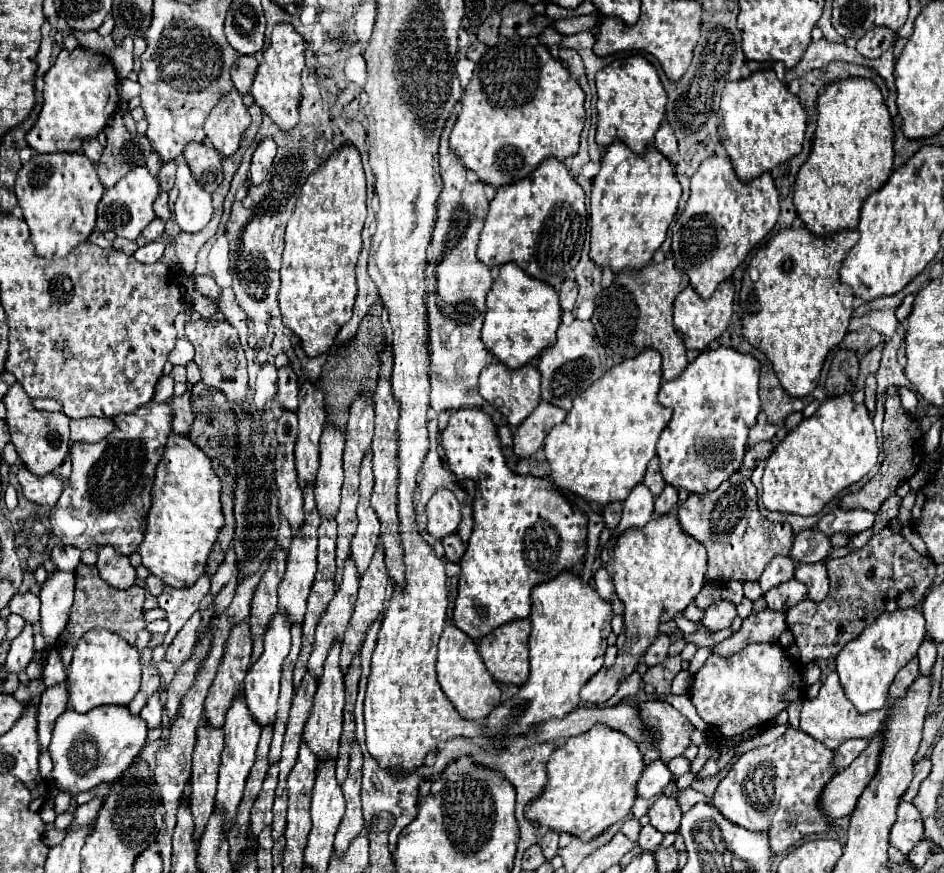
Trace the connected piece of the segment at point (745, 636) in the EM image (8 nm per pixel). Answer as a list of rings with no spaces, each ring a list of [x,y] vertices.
[[[774,610],[752,612],[748,618],[744,618],[742,628],[738,632],[734,632],[728,640],[712,648],[712,654],[732,656],[752,642],[778,642],[784,630],[786,630],[786,614],[776,614]]]

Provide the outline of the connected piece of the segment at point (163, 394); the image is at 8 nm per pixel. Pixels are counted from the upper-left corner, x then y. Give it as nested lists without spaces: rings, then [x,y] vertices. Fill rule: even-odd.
[[[162,376],[158,386],[156,386],[156,392],[154,392],[154,398],[156,402],[166,402],[170,396],[172,396],[172,388],[174,388],[174,380],[170,376]]]

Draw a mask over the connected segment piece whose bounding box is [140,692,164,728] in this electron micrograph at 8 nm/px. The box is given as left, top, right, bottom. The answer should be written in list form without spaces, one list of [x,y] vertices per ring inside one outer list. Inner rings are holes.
[[[154,692],[154,694],[148,698],[148,702],[146,702],[146,706],[142,708],[142,712],[140,712],[140,716],[148,722],[148,728],[160,726],[162,708],[164,708],[164,706],[160,704],[160,694],[158,694],[158,692]]]

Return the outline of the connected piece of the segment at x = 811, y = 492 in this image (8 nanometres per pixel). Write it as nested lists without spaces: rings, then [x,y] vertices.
[[[848,394],[826,400],[818,412],[802,420],[768,458],[762,476],[762,504],[766,510],[814,516],[838,492],[866,476],[876,460],[878,442],[866,406],[854,404]]]

